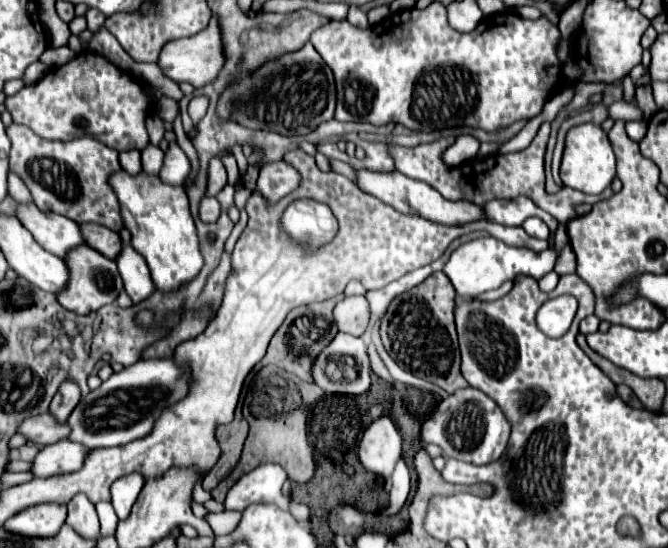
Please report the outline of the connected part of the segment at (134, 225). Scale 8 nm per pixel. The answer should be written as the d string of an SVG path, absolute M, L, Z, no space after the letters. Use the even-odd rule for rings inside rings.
M122 169L110 175L110 187L118 197L122 223L132 235L130 243L146 259L156 289L178 289L184 281L200 273L204 261L184 187L166 185L158 175L148 175L146 171L130 175Z

